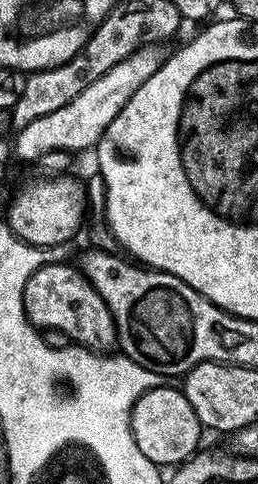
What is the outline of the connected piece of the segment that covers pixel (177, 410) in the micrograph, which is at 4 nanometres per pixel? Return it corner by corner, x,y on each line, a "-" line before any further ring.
161,386
146,390
146,394
142,394
138,402
134,402
130,414
130,426
134,442
138,442
138,450
158,466
165,466
164,464
179,466
184,461
192,459
201,447
200,419
198,414
194,414
194,406
190,406
190,402
179,387

